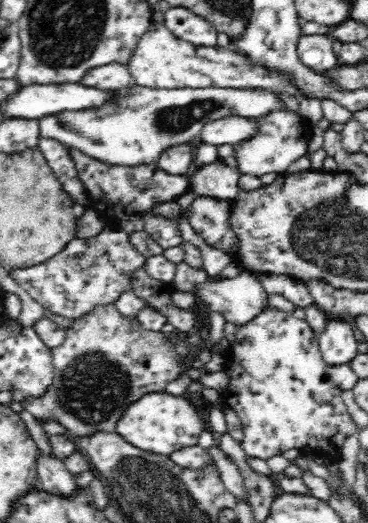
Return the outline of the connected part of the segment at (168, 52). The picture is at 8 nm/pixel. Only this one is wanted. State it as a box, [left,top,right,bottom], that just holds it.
[127,22,303,99]

